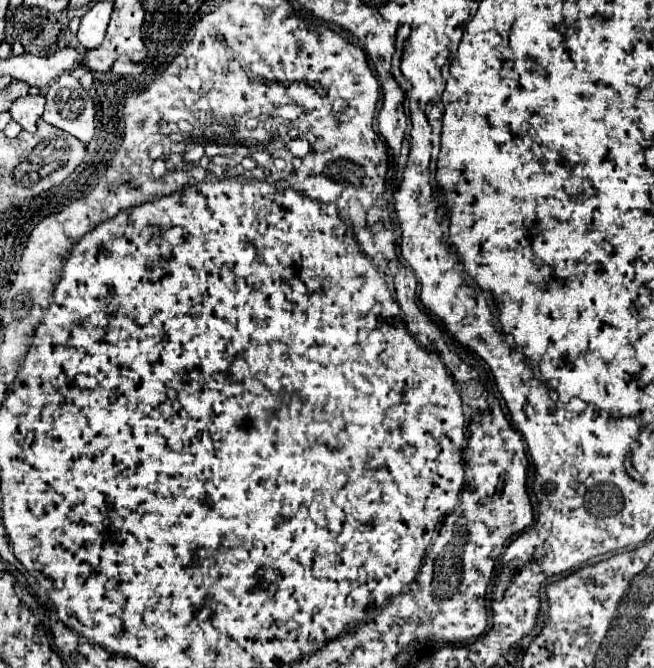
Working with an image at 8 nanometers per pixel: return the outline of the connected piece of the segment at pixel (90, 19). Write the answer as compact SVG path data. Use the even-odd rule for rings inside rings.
M97 1L85 13L85 17L81 19L79 31L77 31L77 39L79 39L79 43L85 49L93 49L93 47L103 43L111 11L113 11L113 3L111 1Z

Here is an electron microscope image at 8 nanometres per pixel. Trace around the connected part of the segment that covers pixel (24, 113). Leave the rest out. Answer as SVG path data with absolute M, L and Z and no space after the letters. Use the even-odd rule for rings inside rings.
M25 95L19 97L17 101L13 101L9 113L11 117L29 133L35 131L35 123L41 119L43 115L43 107L45 107L45 97L43 95Z

